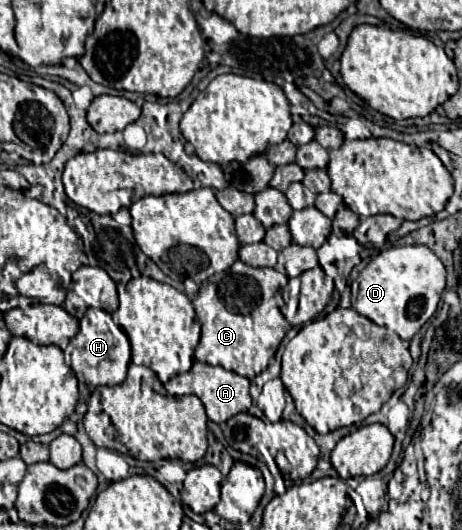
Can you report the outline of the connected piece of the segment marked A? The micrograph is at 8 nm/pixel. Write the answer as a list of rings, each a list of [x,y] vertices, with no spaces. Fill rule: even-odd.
[[[194,362],[192,370],[188,370],[186,374],[192,374],[192,378],[188,378],[188,376],[176,376],[168,384],[164,384],[166,390],[168,390],[168,394],[172,394],[172,396],[184,396],[184,394],[198,396],[202,400],[204,408],[206,408],[208,418],[212,422],[216,422],[216,424],[226,422],[234,414],[246,412],[252,406],[252,400],[250,400],[250,394],[248,394],[250,382],[248,382],[248,378],[238,376],[236,372],[224,370],[222,366],[210,366],[210,364]]]

